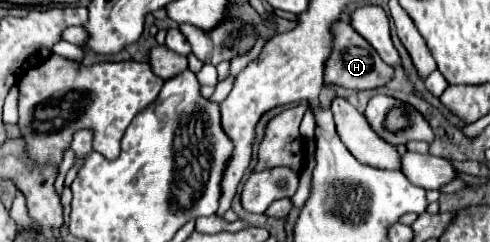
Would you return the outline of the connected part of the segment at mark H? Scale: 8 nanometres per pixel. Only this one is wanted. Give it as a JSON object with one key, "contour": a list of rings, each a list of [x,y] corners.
{"contour":[[[346,20],[334,22],[330,30],[334,36],[334,42],[332,42],[332,52],[328,56],[328,62],[324,64],[326,84],[338,84],[352,90],[372,90],[372,88],[384,86],[392,78],[392,68],[382,62],[376,50],[372,50],[372,46],[364,42],[364,38],[356,34],[356,30],[352,30],[352,26]]]}

